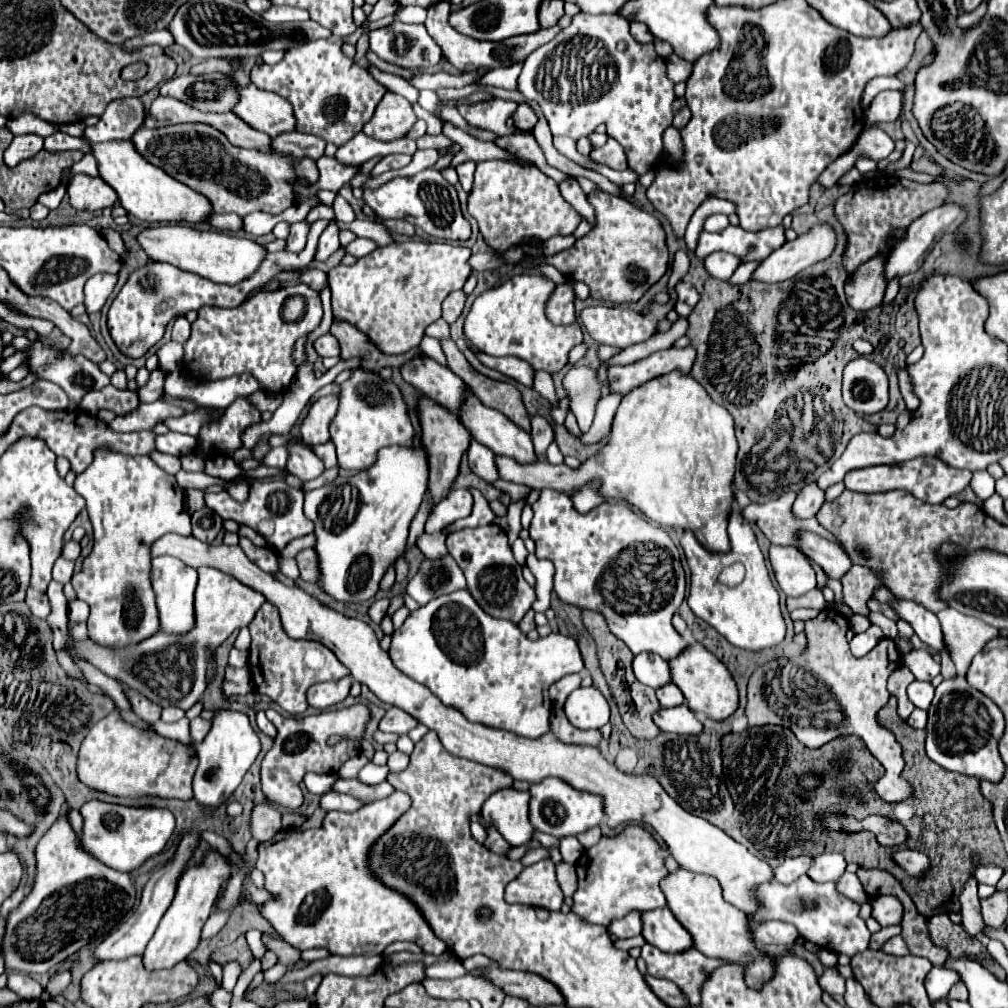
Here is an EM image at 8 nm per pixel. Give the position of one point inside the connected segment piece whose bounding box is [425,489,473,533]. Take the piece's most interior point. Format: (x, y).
(457, 504)

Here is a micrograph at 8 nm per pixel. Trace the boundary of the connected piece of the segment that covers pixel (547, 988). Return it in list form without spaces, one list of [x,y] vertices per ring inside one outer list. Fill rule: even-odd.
[[[489,967],[481,971],[481,977],[491,981],[493,985],[501,987],[505,995],[525,999],[533,1007],[545,1007],[545,1005],[563,1005],[563,997],[551,983],[547,983],[543,977],[527,971],[511,971],[511,969],[499,969]]]

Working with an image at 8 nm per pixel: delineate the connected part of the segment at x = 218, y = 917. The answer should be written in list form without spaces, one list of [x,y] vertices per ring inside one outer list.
[[[230,911],[213,912],[201,932],[201,939],[207,939],[215,936],[225,925],[230,916]]]

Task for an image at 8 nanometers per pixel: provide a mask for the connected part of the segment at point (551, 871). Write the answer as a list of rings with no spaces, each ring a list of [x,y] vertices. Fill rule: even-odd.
[[[545,859],[525,867],[525,871],[507,885],[505,901],[559,911],[563,903],[563,891],[557,883],[553,861]]]

